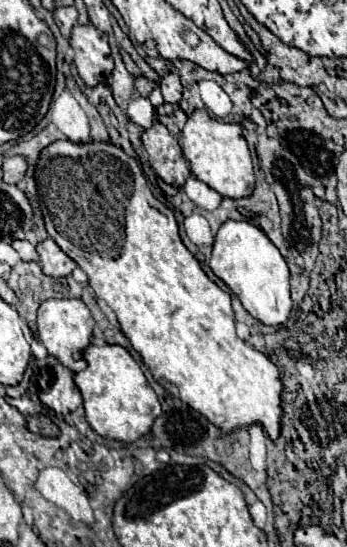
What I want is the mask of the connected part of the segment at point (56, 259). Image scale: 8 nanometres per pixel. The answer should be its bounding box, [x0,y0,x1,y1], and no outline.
[37,239,77,277]

